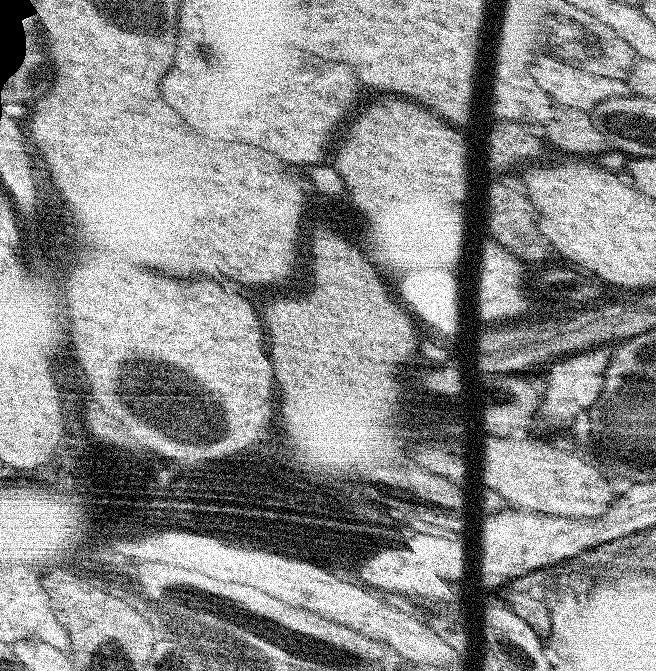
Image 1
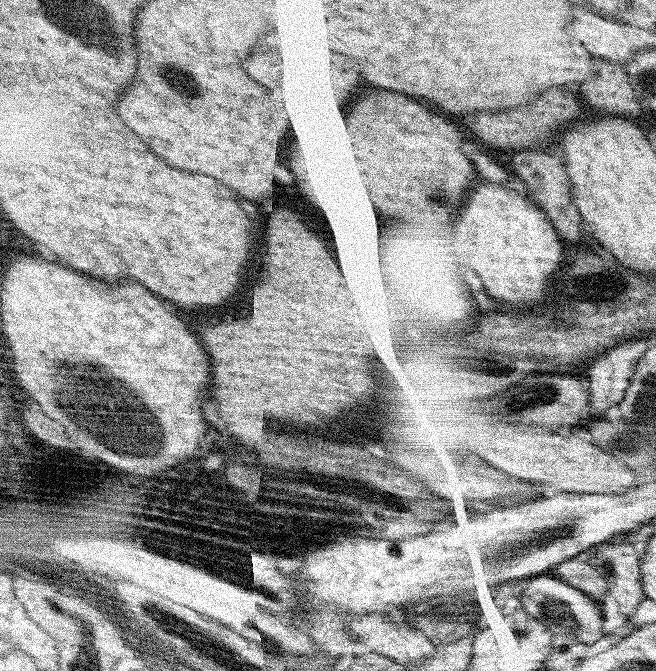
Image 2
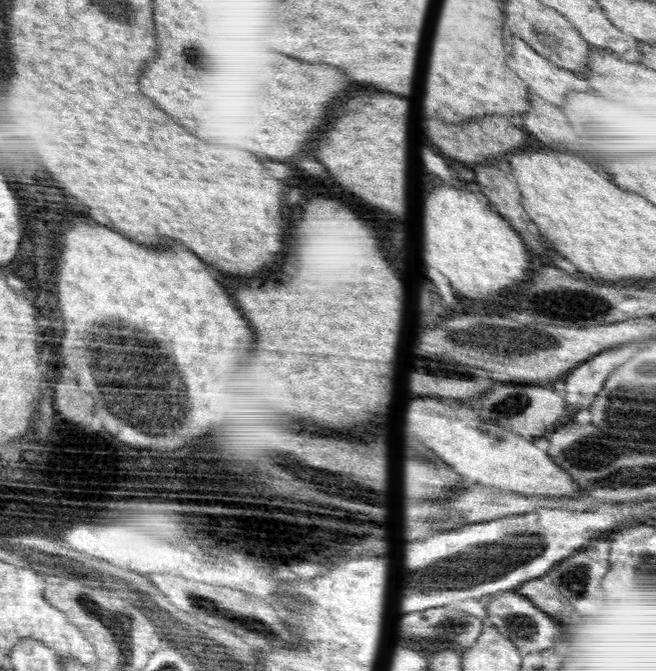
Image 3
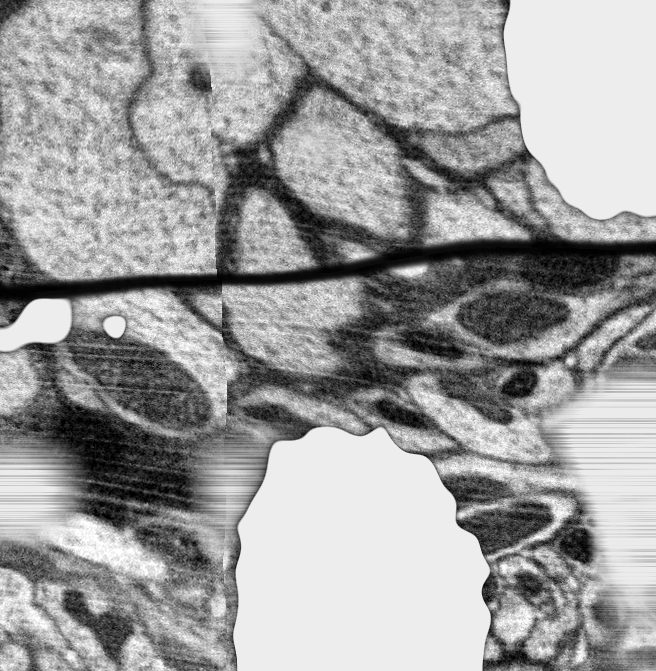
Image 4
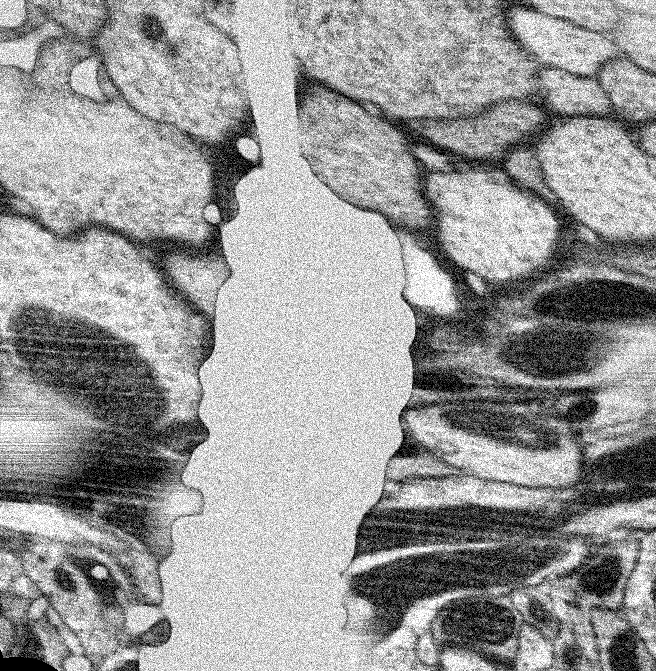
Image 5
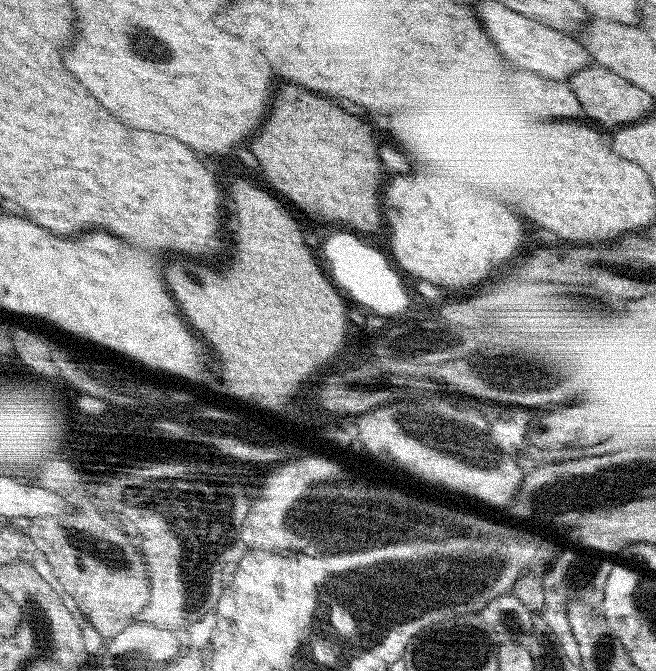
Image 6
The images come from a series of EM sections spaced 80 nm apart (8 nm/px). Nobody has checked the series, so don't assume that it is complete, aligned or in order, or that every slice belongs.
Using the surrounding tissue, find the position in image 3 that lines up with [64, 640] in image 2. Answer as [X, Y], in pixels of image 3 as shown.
[98, 644]

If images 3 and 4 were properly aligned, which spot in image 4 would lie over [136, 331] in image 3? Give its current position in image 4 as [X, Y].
[129, 345]

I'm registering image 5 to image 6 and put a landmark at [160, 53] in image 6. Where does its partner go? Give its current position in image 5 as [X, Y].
[155, 30]

